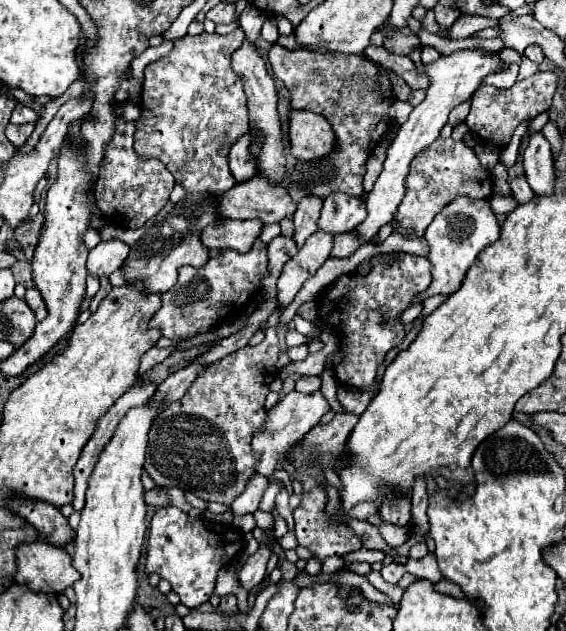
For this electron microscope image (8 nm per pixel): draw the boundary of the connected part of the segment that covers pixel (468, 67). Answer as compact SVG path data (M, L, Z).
M458 50L458 52L452 52L450 56L440 56L436 62L424 66L426 74L430 76L430 88L426 90L426 98L422 104L418 104L410 112L410 118L400 126L396 138L392 140L392 144L388 148L388 154L384 160L384 170L378 176L378 180L374 182L372 192L366 196L368 216L356 228L356 234L364 242L372 240L384 224L394 222L396 208L400 206L400 202L406 194L406 176L410 172L410 162L414 160L414 156L440 136L442 126L448 122L450 110L454 106L458 106L460 102L470 100L474 90L480 88L482 78L496 72L500 66L502 66L502 60L498 58L498 54L490 54L484 50Z

